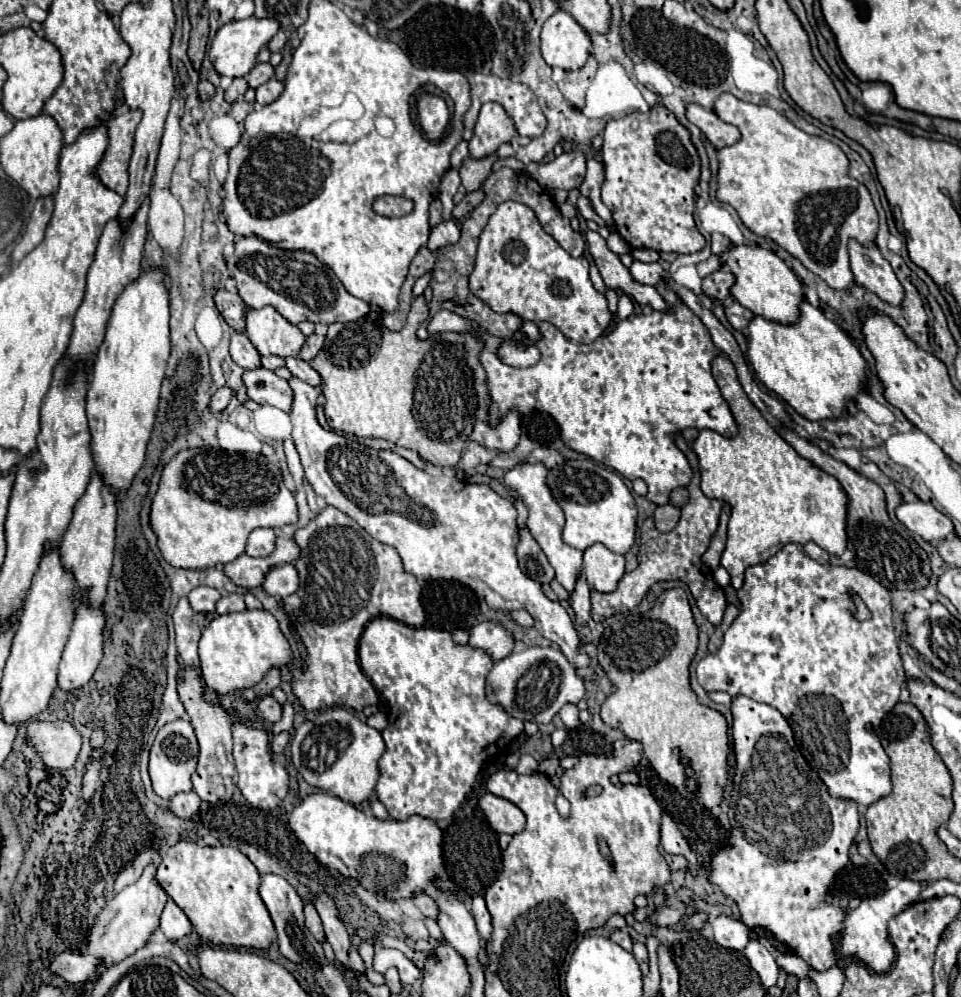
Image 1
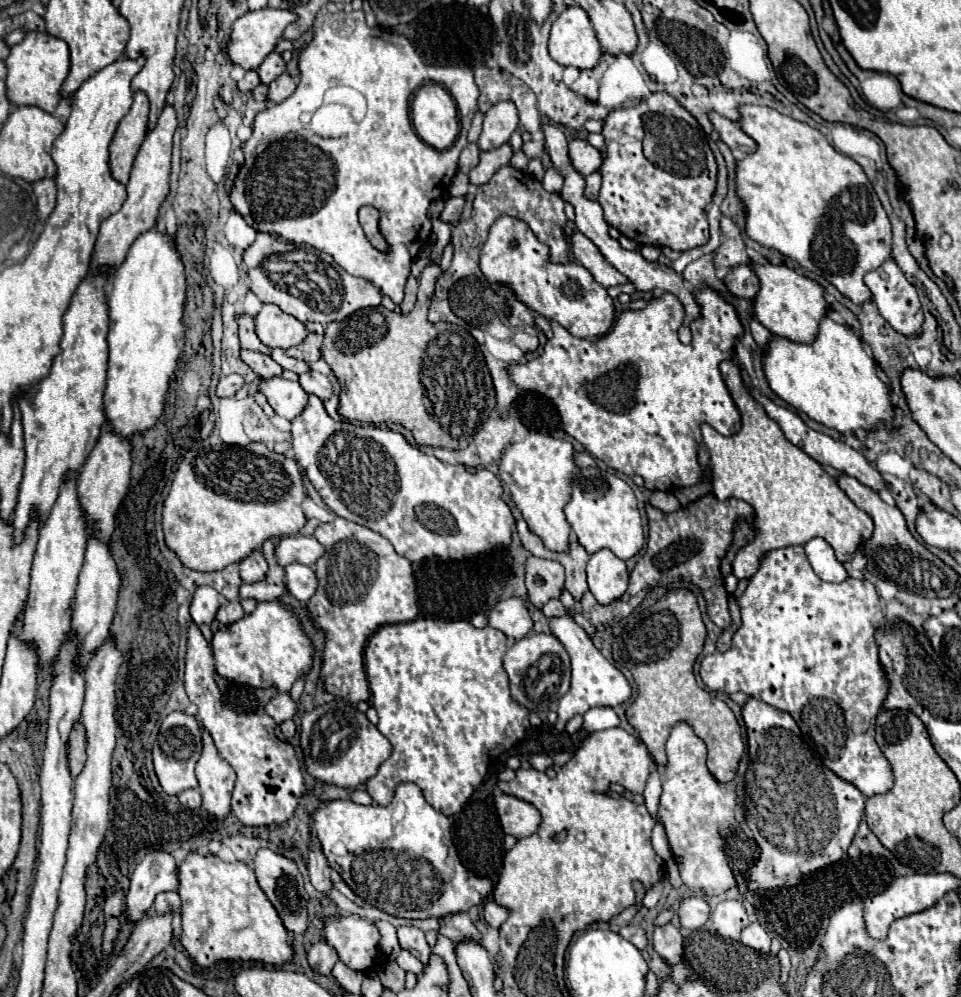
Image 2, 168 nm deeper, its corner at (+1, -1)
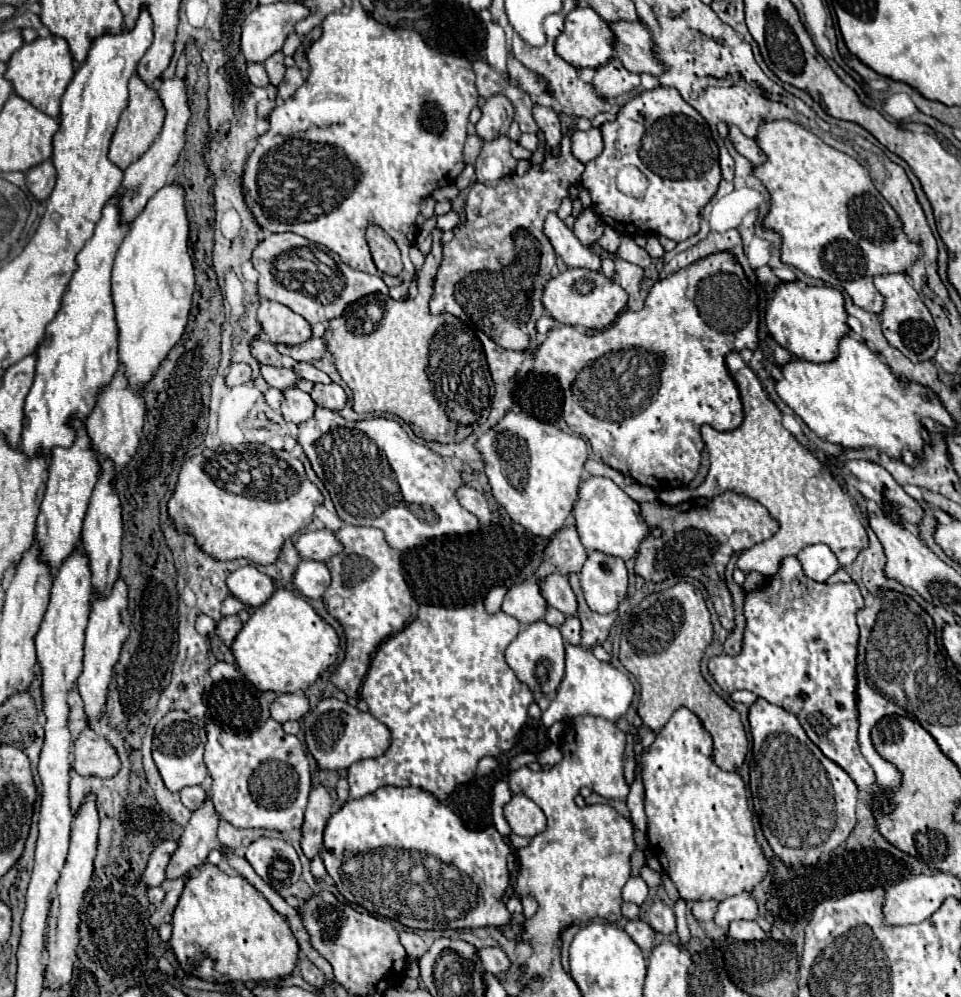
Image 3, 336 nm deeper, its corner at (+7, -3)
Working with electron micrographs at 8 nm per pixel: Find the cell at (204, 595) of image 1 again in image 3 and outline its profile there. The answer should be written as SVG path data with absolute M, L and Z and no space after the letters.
M198 615L198 619L196 619L196 631L198 633L202 633L202 635L208 635L208 633L214 633L214 629L216 629L216 621L212 619L212 617L208 617L208 615Z

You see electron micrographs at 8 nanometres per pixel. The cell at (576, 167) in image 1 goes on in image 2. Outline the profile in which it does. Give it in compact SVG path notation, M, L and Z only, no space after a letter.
M584 139L570 141L570 159L572 159L572 165L576 167L576 171L582 173L584 177L598 171L602 165L602 153Z

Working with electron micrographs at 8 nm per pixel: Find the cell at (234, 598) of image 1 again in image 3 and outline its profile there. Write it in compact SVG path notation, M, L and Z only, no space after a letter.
M228 615L228 617L222 617L216 625L216 635L226 643L230 645L234 641L234 635L242 629L242 621L238 615Z

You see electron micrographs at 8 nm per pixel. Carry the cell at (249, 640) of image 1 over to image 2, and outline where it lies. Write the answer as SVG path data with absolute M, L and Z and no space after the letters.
M280 601L258 603L256 611L242 617L226 631L216 631L212 639L212 653L216 659L216 671L244 685L252 687L276 687L278 691L290 691L296 679L306 677L314 663L314 645L300 627L290 607Z

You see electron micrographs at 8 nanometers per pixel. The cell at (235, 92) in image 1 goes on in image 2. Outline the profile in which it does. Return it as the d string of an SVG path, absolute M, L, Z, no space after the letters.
M246 71L244 79L238 81L238 89L240 91L252 91L256 85L260 85L260 77L256 71Z

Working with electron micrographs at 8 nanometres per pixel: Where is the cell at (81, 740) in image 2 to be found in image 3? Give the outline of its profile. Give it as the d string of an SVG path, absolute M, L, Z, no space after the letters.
M86 727L76 739L74 739L74 763L72 769L82 775L98 775L98 777L112 777L120 769L120 761L116 751L108 745L104 737L94 733L90 727Z

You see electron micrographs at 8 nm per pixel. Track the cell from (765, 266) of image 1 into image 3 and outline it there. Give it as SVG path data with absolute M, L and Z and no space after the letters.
M782 281L776 285L774 297L766 309L766 327L774 341L788 349L794 357L824 363L834 359L838 351L838 339L846 333L846 311L844 297L834 287L816 287L816 285L800 285L798 281Z

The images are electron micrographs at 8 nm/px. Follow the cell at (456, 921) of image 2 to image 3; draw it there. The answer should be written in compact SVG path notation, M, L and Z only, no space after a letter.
M482 947L482 949L476 949L476 953L478 953L480 961L482 961L482 967L486 971L490 971L492 975L498 975L500 971L506 971L510 967L508 957L498 947Z

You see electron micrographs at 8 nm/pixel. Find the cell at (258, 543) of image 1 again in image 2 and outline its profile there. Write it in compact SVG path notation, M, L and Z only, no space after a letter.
M254 551L252 555L248 555L246 559L240 561L240 577L244 583L256 583L260 579L264 579L268 571L268 563L262 555L262 551Z

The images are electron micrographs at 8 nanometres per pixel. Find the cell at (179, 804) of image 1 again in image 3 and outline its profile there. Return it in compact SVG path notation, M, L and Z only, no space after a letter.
M200 785L198 787L184 787L180 791L180 799L182 799L184 807L188 807L190 811L196 811L202 805L202 801L206 799L206 791Z

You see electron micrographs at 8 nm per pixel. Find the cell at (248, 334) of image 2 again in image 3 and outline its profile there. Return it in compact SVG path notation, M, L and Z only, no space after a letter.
M260 337L254 339L250 345L252 345L252 347L250 347L252 355L254 355L260 363L264 363L264 365L274 365L274 367L294 367L294 365L296 365L294 359L290 359L290 357L286 357L286 355L280 355L272 343L264 343Z

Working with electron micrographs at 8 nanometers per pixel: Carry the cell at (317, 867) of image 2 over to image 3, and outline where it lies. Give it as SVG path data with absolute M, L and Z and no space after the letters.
M318 785L316 789L310 791L310 801L302 823L302 841L300 841L300 847L310 861L322 851L322 833L330 813L332 813L332 801L328 789Z

